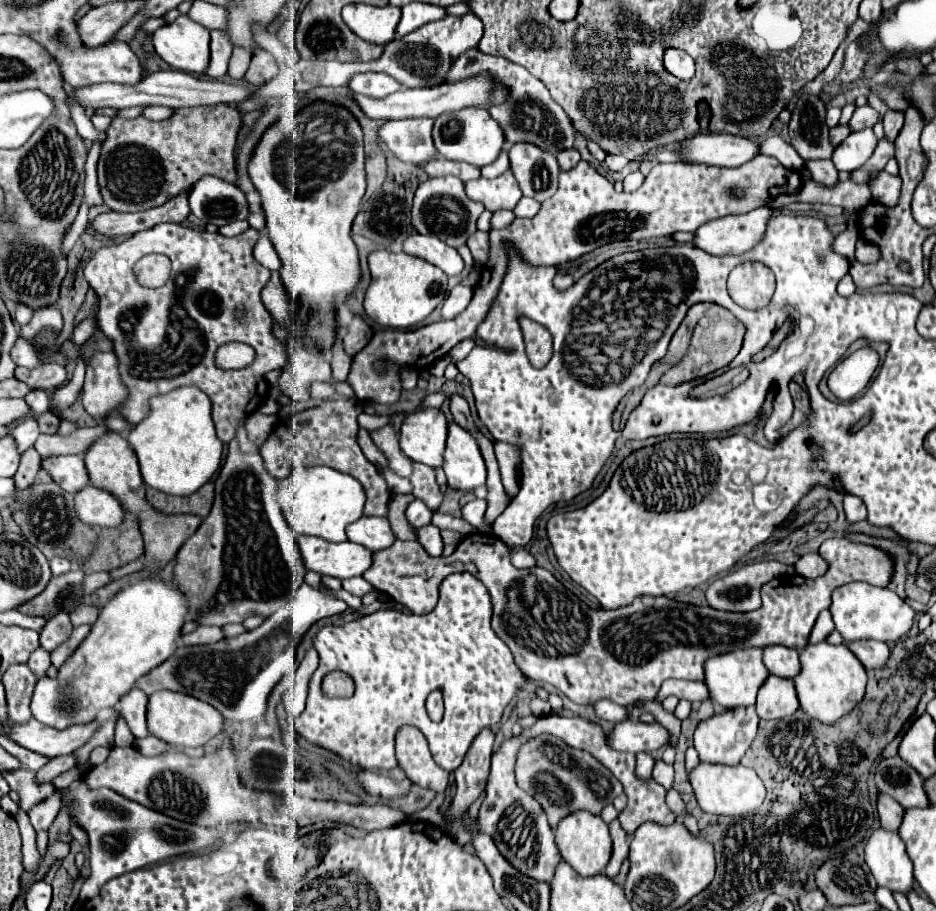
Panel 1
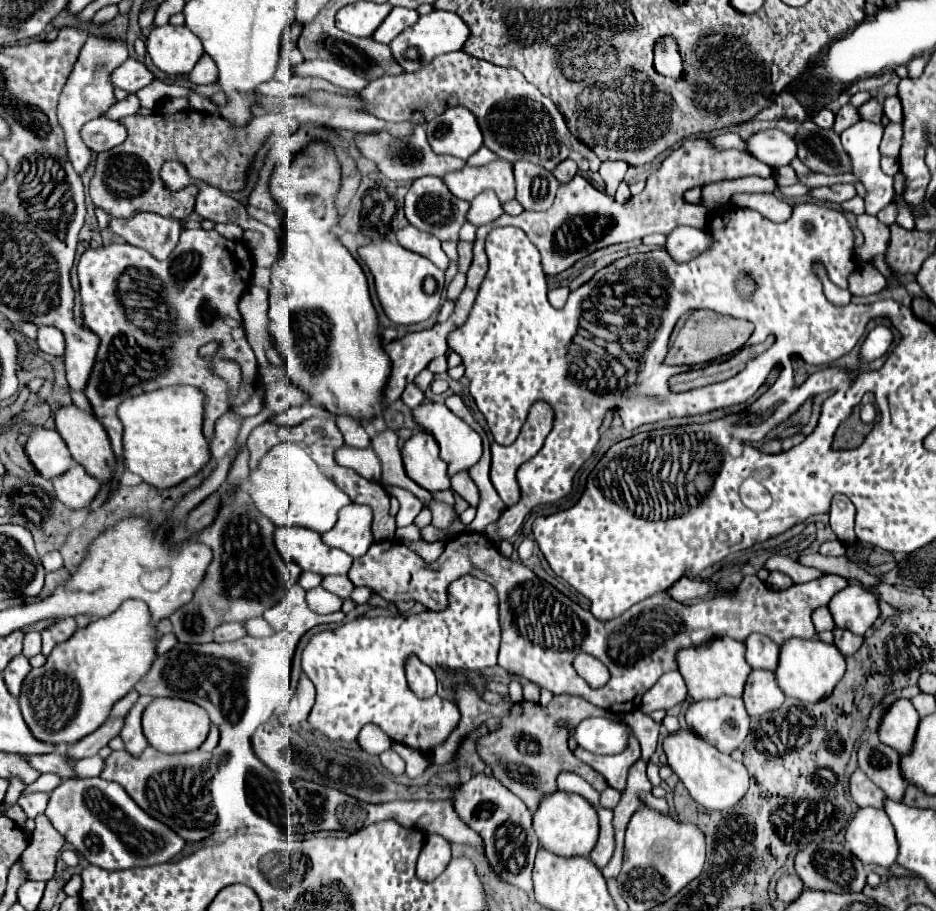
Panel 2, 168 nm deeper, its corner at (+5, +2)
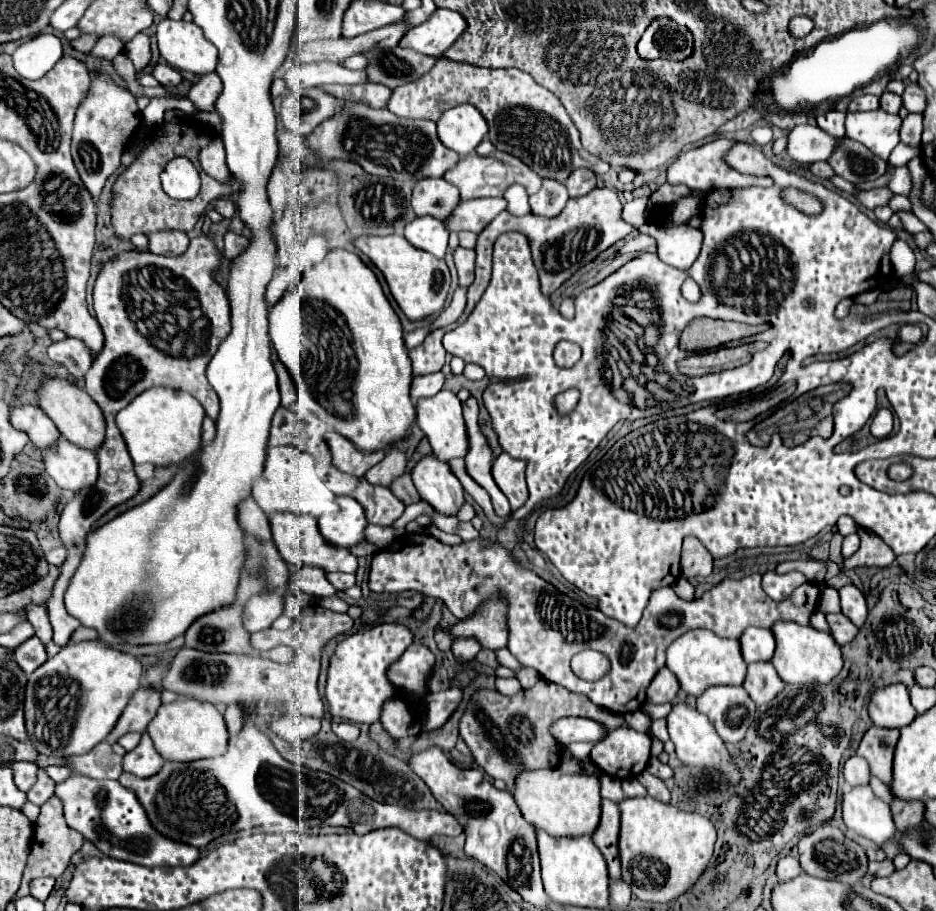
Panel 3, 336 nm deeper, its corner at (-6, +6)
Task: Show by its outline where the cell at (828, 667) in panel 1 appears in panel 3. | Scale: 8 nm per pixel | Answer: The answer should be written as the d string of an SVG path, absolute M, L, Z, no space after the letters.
M777 622L771 632L777 640L775 656L771 658L771 664L777 668L779 678L787 684L827 684L833 678L839 676L843 670L843 654L841 646L831 638L827 632L819 632L811 626L799 626L795 622Z

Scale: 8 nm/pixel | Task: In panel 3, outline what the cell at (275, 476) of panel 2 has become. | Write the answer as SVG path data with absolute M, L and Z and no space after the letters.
M275 446L267 448L267 460L263 474L259 480L255 480L253 486L253 498L263 508L265 514L275 512L297 512L297 514L327 514L339 510L337 494L333 494L327 484L317 476L315 472L315 460L309 452L303 452L299 448L289 446Z

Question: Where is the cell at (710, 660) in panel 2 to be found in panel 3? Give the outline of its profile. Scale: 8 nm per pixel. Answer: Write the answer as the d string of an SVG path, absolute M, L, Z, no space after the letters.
M691 630L683 636L679 636L667 650L667 668L677 676L681 690L687 694L699 696L709 686L717 684L729 684L729 686L741 686L743 678L747 676L747 662L743 662L739 640L719 638L717 634L711 634L709 630Z

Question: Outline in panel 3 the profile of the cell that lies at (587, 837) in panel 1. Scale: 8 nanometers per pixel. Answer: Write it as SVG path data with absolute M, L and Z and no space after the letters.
M531 770L523 772L517 782L513 796L519 804L521 814L537 830L545 830L555 838L593 834L601 818L601 786L599 778L589 774L563 776L559 770Z

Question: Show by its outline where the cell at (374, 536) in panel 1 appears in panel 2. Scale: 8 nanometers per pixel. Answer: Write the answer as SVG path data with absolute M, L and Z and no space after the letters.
M348 504L340 510L338 522L332 530L322 534L322 542L330 548L340 548L352 558L364 556L372 546L372 510L362 504Z

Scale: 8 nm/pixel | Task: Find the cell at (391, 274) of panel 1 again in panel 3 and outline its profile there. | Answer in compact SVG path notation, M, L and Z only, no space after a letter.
M359 236L355 246L371 258L371 262L383 272L389 290L409 320L423 320L435 316L443 310L449 294L449 268L443 260L437 260L433 254L413 248L405 236Z

